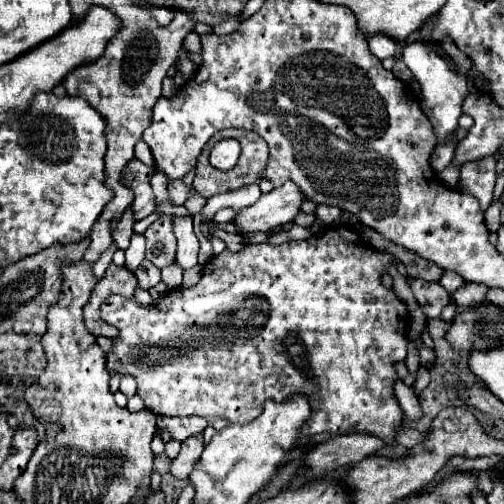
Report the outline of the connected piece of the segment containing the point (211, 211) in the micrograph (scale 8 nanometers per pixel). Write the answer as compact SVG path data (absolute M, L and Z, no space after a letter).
M257 183L253 185L247 185L247 187L241 187L241 189L235 189L235 191L229 191L229 193L221 193L221 195L215 195L211 199L207 199L207 205L203 207L203 223L209 223L211 217L223 209L223 207L231 207L231 209L243 209L243 207L249 207L253 205L257 199L261 197L261 189Z

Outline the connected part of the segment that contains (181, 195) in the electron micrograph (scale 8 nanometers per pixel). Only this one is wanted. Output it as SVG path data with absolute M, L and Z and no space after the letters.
M173 181L173 183L169 183L167 189L169 189L171 201L173 201L175 205L183 205L185 199L187 199L191 193L195 193L195 189L193 189L191 185L185 185L183 181Z

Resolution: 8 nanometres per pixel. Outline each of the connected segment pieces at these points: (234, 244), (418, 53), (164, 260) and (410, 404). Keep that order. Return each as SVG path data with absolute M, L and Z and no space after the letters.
M217 231L215 235L217 235L217 237L221 237L221 239L227 243L227 249L229 249L229 251L233 251L233 253L237 253L237 251L241 251L241 249L245 247L245 241L243 241L243 237L241 237L241 235L225 233L225 231Z
M409 43L403 49L403 57L401 59L405 61L405 65L411 69L411 73L415 75L415 79L421 85L423 95L420 96L420 105L423 107L423 113L431 119L435 135L439 139L439 145L431 153L431 167L439 173L439 171L443 171L451 163L451 159L455 155L453 131L457 129L457 119L461 115L463 99L469 95L467 81L465 81L465 77L461 73L451 71L447 67L447 63L431 49L429 43Z
M161 215L157 221L153 221L145 231L145 239L147 239L145 257L155 267L165 267L175 261L177 239L173 233L173 217Z
M397 381L397 383L395 383L395 395L397 395L399 405L401 405L401 409L403 409L403 413L405 413L407 419L417 421L417 419L423 417L419 399L417 399L417 395L413 393L411 387L407 387L403 381Z

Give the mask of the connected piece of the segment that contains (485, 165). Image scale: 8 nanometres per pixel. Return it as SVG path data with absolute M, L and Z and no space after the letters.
M483 157L483 159L477 159L473 163L463 165L457 189L477 197L479 203L481 203L481 209L485 211L491 205L495 179L497 179L495 159L493 157Z

